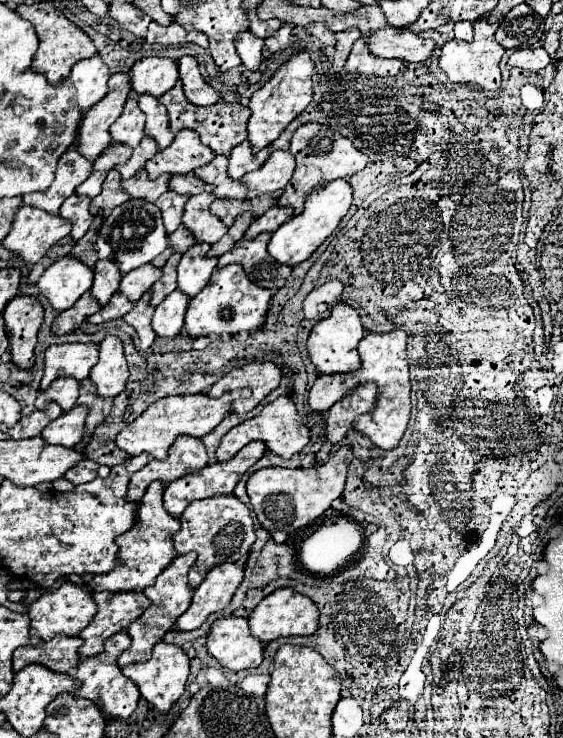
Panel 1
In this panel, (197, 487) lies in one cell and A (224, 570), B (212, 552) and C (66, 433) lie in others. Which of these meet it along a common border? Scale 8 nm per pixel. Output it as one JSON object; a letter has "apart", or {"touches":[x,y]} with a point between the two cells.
{"A":"apart","B":{"touches":[204,498]},"C":"apart"}

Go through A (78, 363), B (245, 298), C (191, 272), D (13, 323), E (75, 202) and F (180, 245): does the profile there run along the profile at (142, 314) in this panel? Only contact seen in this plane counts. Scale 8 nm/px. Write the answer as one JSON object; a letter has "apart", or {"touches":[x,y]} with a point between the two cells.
{"A":"apart","B":"apart","C":"apart","D":"apart","E":"apart","F":"apart"}

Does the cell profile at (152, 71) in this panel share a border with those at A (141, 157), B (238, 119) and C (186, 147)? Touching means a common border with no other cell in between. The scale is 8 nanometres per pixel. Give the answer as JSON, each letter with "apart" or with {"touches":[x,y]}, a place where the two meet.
{"A":"apart","B":{"touches":[170,89]},"C":"apart"}

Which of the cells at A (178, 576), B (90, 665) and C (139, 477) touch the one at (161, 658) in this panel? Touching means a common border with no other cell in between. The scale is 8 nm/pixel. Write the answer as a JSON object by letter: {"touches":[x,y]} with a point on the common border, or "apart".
{"A":{"touches":[144,660]},"B":{"touches":[132,681]},"C":"apart"}

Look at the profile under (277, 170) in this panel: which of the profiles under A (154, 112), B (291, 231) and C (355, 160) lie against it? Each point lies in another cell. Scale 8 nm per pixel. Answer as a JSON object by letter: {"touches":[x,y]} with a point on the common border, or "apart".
{"A":"apart","B":"apart","C":{"touches":[294,168]}}

